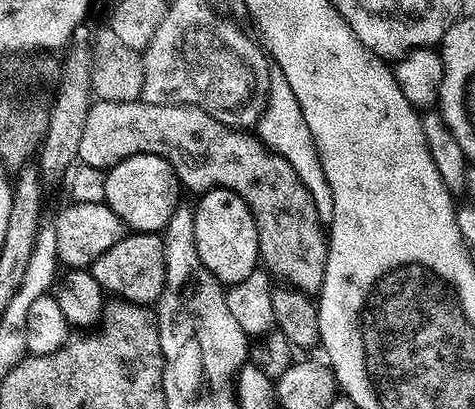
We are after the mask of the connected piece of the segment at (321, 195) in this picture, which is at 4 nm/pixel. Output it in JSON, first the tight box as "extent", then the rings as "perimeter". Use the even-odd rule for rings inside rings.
{"extent":[256,72,332,219],"perimeter":[[[277,72],[270,75],[270,96],[258,121],[256,136],[267,150],[283,157],[292,166],[296,176],[310,193],[319,219],[331,219],[332,188],[328,188],[328,180],[324,180],[324,168],[320,168],[320,156],[316,152],[312,132],[308,132],[308,124],[304,121],[304,112],[300,112],[300,104],[296,100],[292,88],[288,88],[288,80],[284,80],[284,76]]]}

